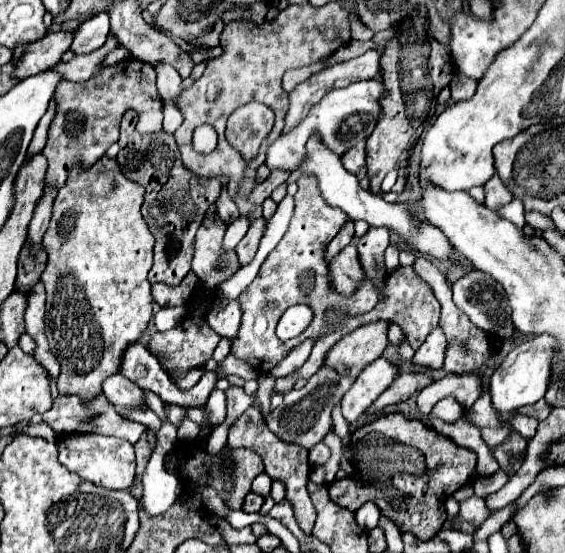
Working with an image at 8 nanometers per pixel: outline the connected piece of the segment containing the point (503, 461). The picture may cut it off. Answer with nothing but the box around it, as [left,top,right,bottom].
[493,432,527,474]

